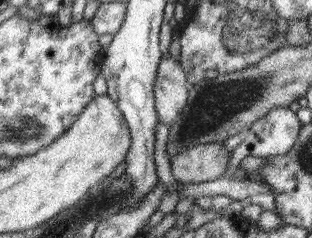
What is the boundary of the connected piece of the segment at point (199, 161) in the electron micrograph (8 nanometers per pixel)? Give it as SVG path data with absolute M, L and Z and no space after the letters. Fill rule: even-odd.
M222 142L199 144L171 156L171 173L178 183L204 183L223 178L231 152Z

